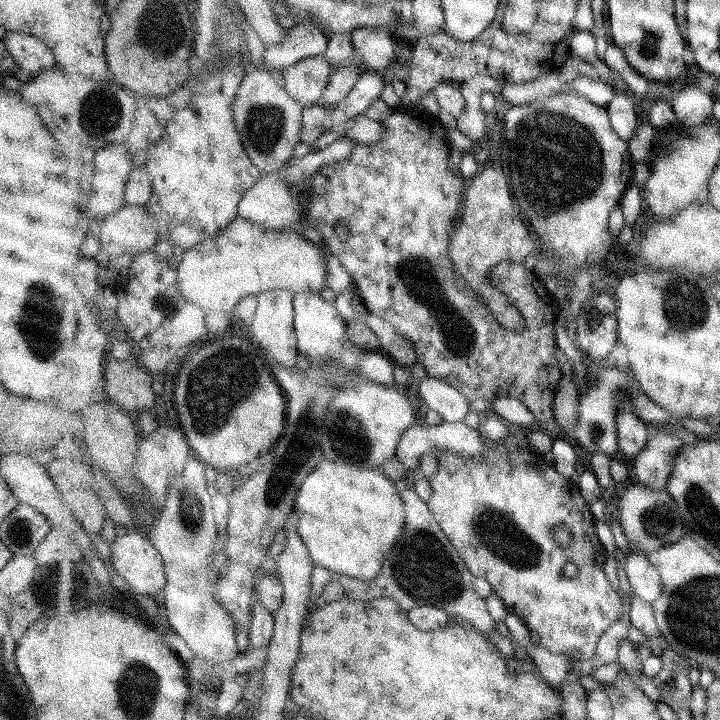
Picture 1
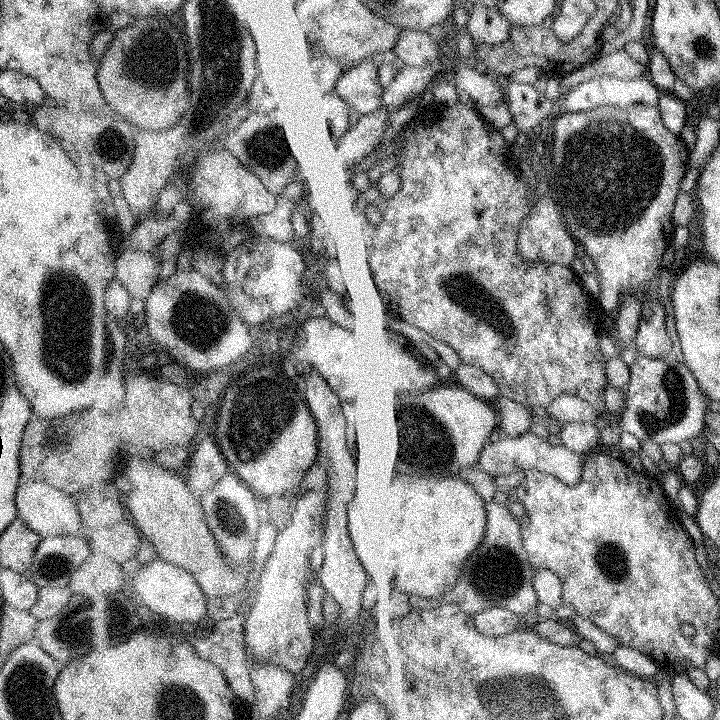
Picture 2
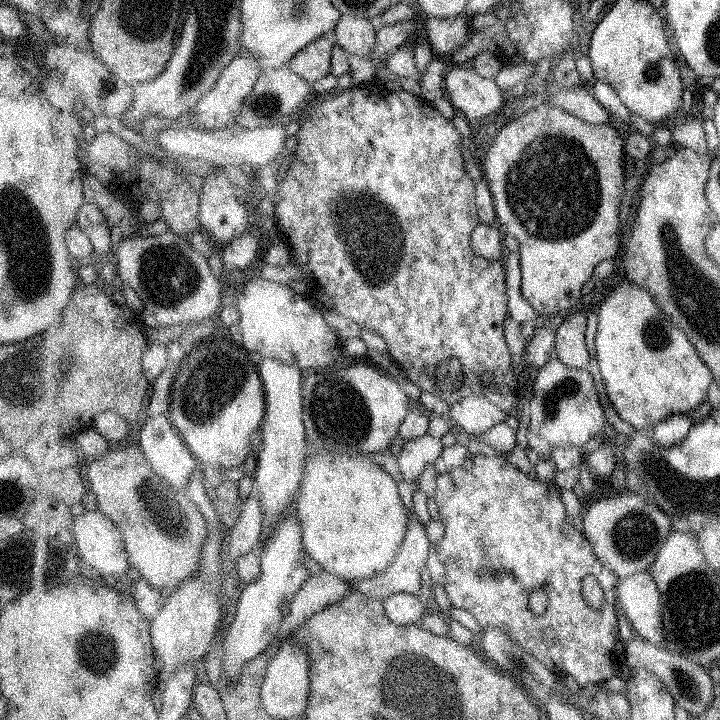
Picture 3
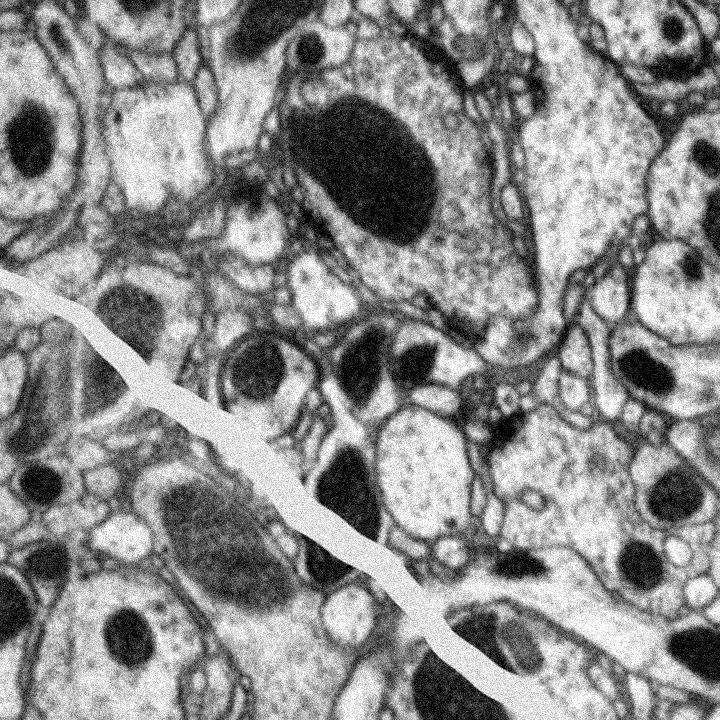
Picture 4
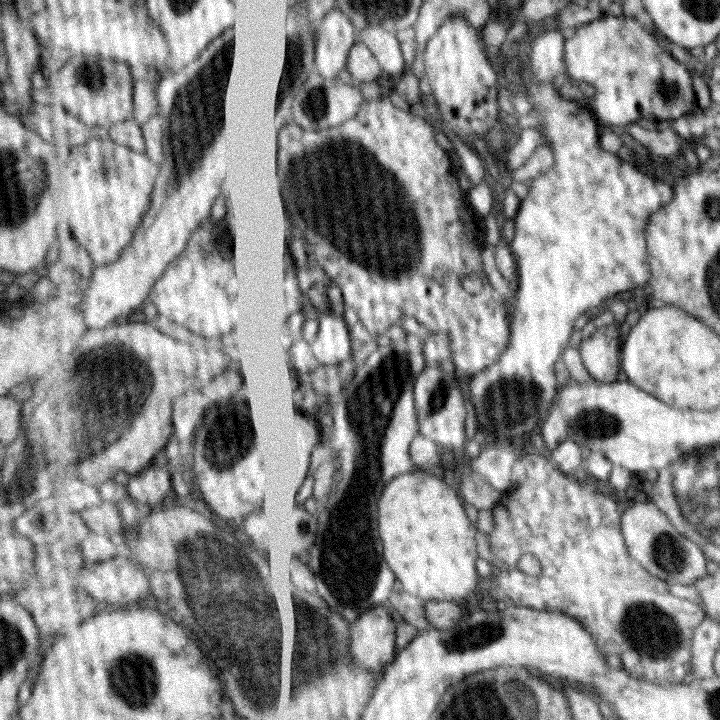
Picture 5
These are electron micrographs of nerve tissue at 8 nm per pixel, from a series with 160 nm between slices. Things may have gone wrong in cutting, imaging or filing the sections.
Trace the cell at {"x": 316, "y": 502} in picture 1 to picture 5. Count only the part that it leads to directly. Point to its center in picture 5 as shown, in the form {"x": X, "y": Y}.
{"x": 428, "y": 536}

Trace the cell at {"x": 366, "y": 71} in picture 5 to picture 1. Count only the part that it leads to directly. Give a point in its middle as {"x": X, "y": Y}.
{"x": 375, "y": 46}

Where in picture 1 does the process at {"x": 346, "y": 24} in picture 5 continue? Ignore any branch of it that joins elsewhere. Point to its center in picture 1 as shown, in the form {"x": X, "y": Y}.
{"x": 307, "y": 82}

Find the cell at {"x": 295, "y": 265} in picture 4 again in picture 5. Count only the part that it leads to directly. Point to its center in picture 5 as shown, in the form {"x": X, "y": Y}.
{"x": 333, "y": 344}

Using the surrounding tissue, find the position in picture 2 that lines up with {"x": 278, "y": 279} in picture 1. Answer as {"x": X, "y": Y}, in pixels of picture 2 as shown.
{"x": 306, "y": 300}

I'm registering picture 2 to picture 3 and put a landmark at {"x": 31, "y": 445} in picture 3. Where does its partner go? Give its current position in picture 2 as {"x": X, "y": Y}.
{"x": 79, "y": 503}

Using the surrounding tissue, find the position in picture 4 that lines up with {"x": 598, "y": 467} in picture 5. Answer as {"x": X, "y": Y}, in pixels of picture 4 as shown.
{"x": 609, "y": 408}

